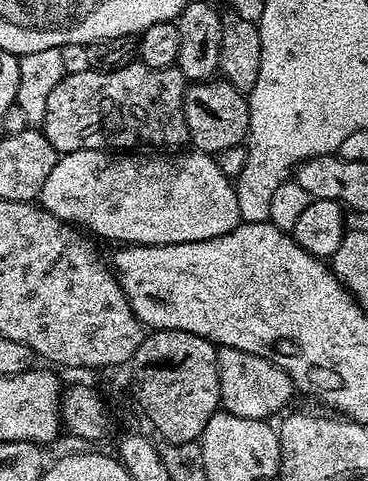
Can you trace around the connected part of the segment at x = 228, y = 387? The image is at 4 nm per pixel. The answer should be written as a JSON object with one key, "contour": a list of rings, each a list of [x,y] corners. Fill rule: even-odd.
{"contour":[[[221,346],[216,352],[216,363],[220,381],[221,407],[234,416],[242,416],[250,420],[271,419],[273,417],[271,414],[279,415],[285,409],[283,406],[291,400],[292,394],[294,395],[294,387],[288,373],[278,368],[278,364],[262,356],[254,356],[238,348]]]}

